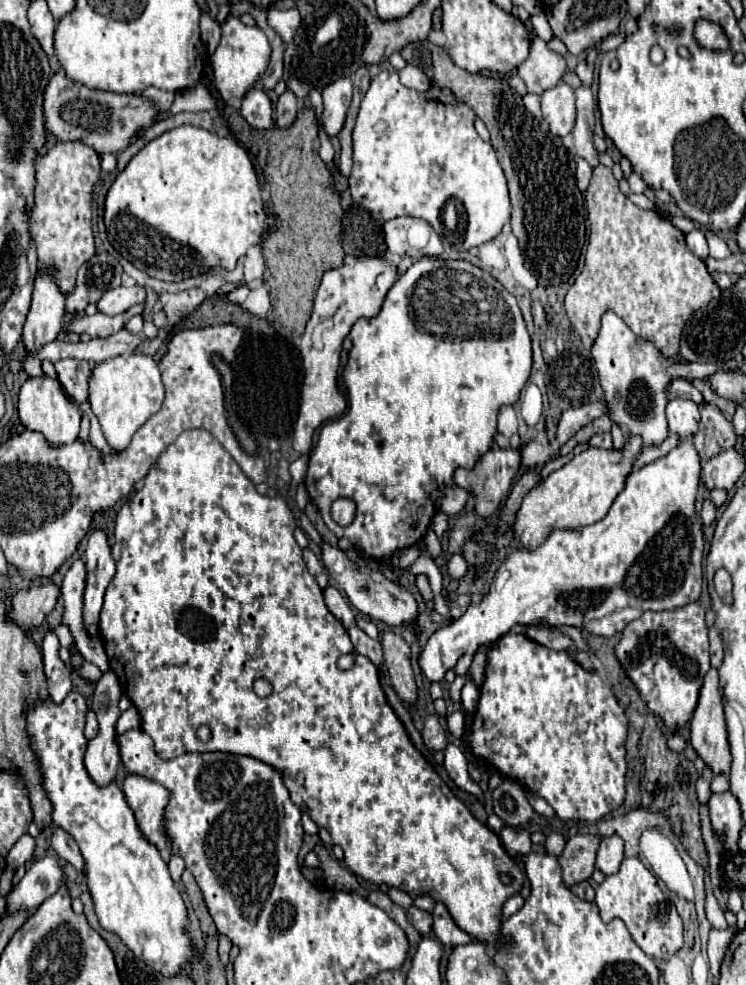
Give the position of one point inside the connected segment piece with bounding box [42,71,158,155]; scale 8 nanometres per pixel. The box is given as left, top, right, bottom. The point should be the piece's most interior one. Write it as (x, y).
(106, 121)

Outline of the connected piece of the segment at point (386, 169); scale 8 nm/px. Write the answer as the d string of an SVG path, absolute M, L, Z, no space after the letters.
M384 69L380 71L372 83L370 83L370 89L366 91L366 95L362 97L362 105L360 105L360 113L358 113L358 119L356 119L356 127L354 127L354 133L352 133L352 139L354 139L354 169L352 169L352 175L350 175L350 193L352 193L352 199L362 205L364 209L368 209L376 219L380 221L390 221L394 217L402 217L402 215L408 215L408 217L418 217L418 219L424 219L428 221L434 231L440 235L442 239L442 245L446 249L452 249L452 251L470 251L472 247L478 247L490 239L494 239L502 227L510 221L510 211L512 211L512 205L510 205L510 197L508 197L508 185L506 185L506 177L502 173L502 167L496 159L496 153L492 149L490 143L486 143L474 129L474 111L468 107L468 105L462 105L456 97L452 97L450 91L446 89L440 89L440 87L432 87L430 91L426 93L418 93L414 89L408 89L404 87L400 81L398 81L398 73L392 69Z

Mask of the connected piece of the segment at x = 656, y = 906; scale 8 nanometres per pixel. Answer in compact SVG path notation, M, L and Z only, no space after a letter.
M626 857L622 861L622 867L618 873L606 877L596 887L596 899L594 903L600 909L600 915L606 919L622 919L634 937L636 945L652 959L668 961L680 947L682 947L682 919L676 913L674 903L664 895L664 891L658 887L656 875L638 859L638 857Z

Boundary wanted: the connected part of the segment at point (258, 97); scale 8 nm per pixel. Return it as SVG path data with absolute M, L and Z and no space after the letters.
M252 89L250 93L246 93L246 97L242 99L242 117L250 123L250 127L258 129L258 131L266 131L274 127L274 119L272 119L272 103L268 99L268 95L260 89Z

